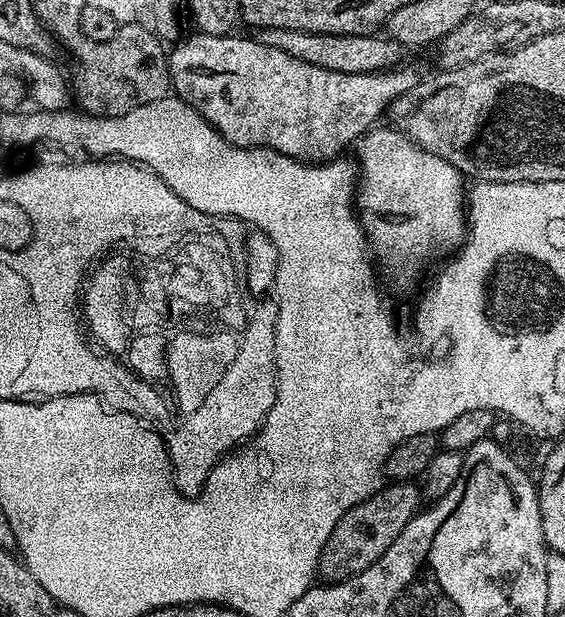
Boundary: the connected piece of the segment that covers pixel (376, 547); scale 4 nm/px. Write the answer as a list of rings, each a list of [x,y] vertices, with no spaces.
[[[395,482],[391,484],[381,488],[380,492],[370,499],[356,504],[339,520],[338,525],[331,532],[330,539],[326,541],[326,546],[323,547],[322,555],[319,557],[317,572],[323,580],[330,583],[333,581],[344,581],[354,574],[361,573],[366,567],[373,565],[385,554],[389,546],[394,543],[394,539],[405,530],[405,527],[409,525],[412,518],[419,512],[421,508],[420,493],[422,497],[421,488],[419,491],[415,482]]]

